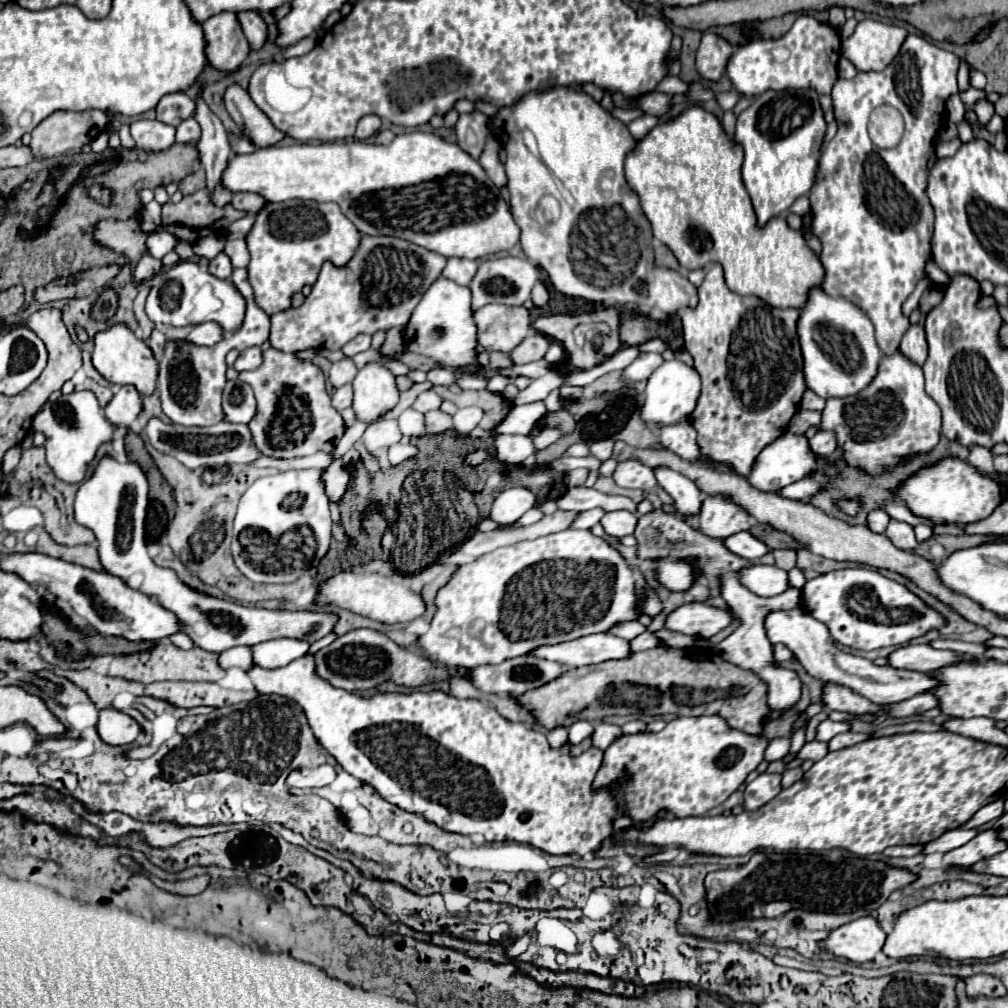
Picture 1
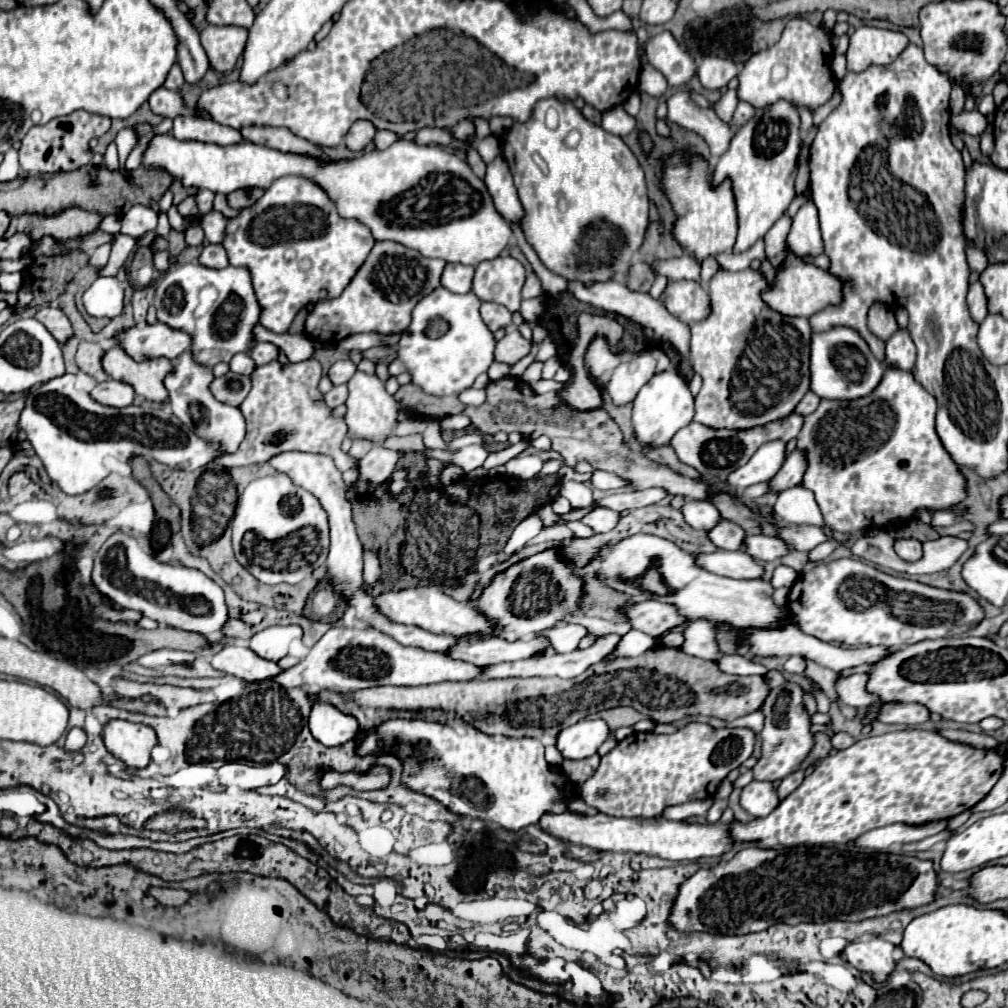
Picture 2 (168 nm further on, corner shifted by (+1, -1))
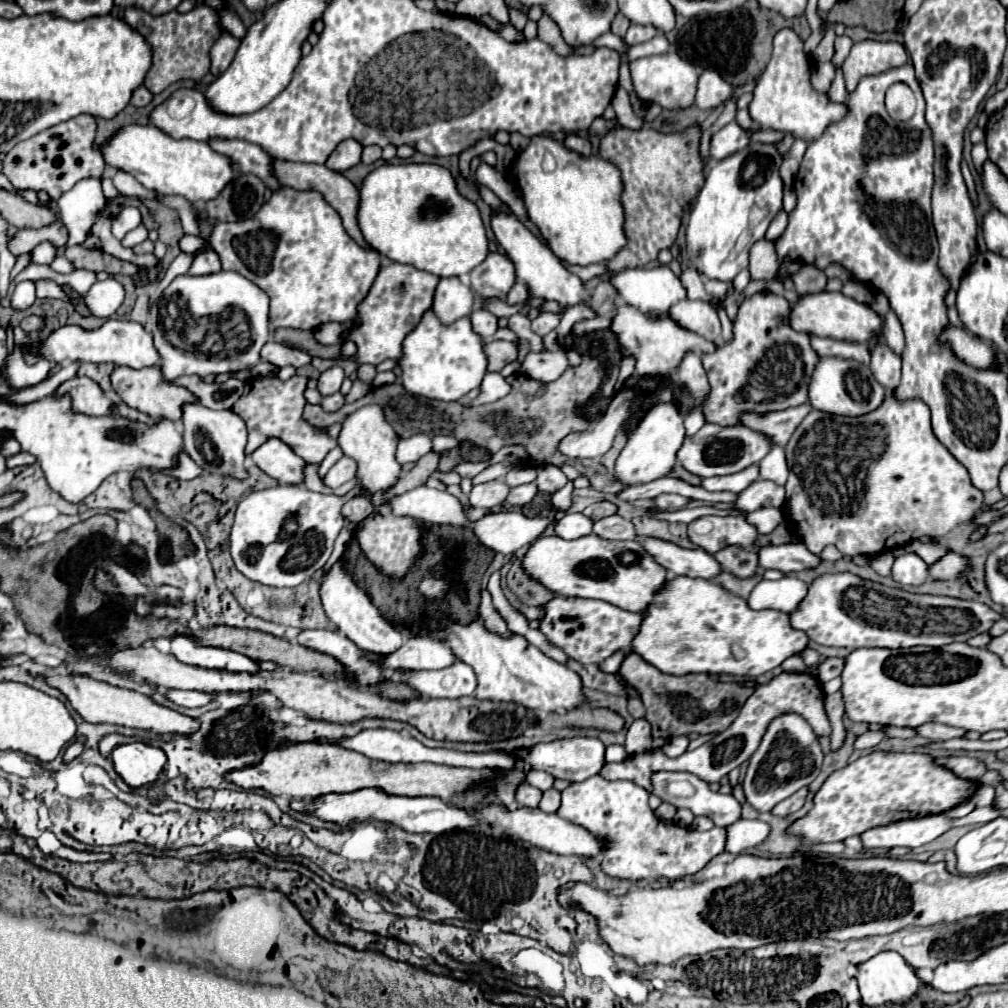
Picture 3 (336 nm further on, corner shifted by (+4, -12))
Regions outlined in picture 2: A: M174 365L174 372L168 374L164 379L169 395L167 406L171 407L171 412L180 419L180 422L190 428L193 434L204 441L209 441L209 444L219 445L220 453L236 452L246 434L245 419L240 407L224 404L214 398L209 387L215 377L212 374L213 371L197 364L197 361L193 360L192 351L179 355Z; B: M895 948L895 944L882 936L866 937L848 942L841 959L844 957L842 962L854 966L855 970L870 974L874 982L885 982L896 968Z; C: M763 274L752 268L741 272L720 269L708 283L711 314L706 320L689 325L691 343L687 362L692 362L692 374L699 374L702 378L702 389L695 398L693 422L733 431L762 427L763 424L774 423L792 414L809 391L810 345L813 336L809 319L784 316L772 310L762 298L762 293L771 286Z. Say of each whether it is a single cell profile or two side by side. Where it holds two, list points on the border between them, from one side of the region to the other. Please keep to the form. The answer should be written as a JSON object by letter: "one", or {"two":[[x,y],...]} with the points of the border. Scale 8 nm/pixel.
{"A":"one","B":"one","C":"one"}

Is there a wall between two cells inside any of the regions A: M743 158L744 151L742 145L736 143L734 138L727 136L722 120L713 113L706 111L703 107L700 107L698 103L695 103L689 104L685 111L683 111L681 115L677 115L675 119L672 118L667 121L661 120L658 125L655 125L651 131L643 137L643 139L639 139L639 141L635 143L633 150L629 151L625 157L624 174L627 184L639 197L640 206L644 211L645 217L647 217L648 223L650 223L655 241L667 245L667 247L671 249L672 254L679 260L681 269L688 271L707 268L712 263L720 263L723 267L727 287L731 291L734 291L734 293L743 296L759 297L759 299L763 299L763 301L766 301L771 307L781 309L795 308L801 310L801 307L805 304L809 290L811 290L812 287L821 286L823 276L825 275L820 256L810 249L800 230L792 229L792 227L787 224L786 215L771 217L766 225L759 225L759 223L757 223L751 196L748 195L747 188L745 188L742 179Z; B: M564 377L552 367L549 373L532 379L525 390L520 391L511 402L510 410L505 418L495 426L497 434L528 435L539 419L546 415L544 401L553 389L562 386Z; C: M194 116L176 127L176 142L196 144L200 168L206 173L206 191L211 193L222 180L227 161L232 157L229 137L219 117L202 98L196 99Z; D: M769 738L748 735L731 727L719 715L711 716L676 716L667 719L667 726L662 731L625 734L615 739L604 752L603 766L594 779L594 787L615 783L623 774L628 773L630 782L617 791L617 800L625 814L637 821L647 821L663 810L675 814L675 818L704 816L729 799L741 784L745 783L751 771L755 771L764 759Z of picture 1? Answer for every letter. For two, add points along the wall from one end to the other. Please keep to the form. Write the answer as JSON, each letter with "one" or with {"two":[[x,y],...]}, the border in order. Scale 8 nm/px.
{"A":"one","B":{"two":[[543,402],[527,403],[511,405]]},"C":{"two":[[194,116],[193,118],[200,127],[200,136],[197,143]]},"D":"one"}

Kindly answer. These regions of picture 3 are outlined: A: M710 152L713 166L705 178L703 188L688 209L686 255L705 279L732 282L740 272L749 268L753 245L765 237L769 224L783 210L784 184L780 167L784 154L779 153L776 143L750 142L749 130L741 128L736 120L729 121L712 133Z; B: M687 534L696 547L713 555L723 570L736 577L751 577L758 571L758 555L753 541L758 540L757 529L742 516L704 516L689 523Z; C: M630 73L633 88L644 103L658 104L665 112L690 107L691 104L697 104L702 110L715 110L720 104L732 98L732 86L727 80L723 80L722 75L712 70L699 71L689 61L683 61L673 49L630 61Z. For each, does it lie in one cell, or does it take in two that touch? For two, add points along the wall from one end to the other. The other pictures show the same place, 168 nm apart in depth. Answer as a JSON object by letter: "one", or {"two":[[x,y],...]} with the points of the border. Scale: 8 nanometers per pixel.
{"A":{"two":[[750,142],[739,150],[713,162]]},"B":{"two":[[755,549],[744,548],[740,544],[729,544],[712,554]]},"C":{"two":[[699,71],[696,87],[694,103]]}}

